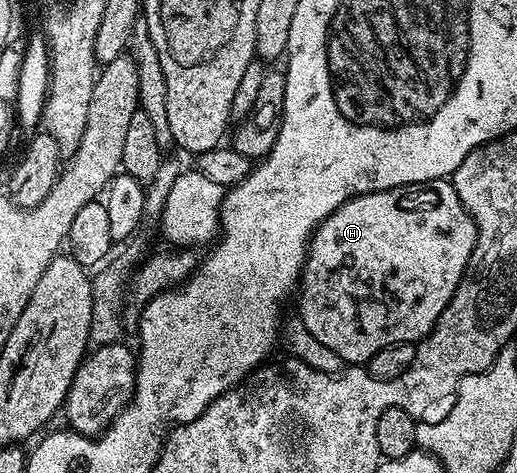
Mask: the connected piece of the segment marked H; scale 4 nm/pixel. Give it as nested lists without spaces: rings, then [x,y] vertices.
[[[453,181],[433,183],[434,198],[426,190],[429,189],[415,189],[414,198],[406,198],[405,186],[356,196],[326,217],[310,239],[296,314],[304,328],[308,328],[320,344],[332,348],[343,363],[366,364],[376,352],[392,348],[392,344],[417,344],[427,338],[464,276],[478,242],[478,225],[464,208]]]

